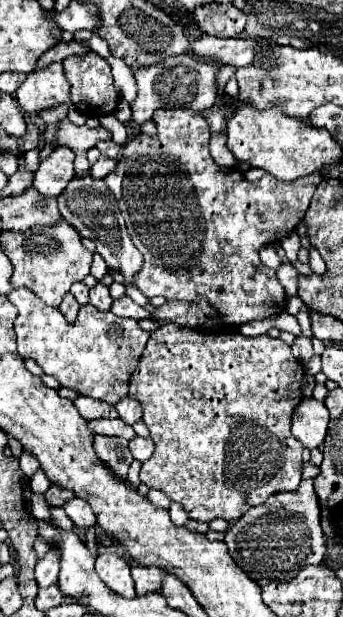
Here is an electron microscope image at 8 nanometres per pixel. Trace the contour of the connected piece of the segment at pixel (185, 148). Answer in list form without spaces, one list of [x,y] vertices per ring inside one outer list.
[[[157,110],[153,122],[157,134],[139,134],[129,140],[121,150],[117,168],[105,176],[107,188],[111,188],[119,202],[119,210],[123,210],[131,238],[143,254],[143,266],[135,274],[135,286],[147,298],[163,296],[167,300],[183,298],[185,302],[191,302],[191,298],[207,294],[223,314],[223,322],[231,322],[231,326],[281,314],[285,310],[287,294],[281,288],[275,270],[261,264],[259,248],[293,234],[323,176],[307,174],[293,182],[275,182],[271,174],[265,174],[261,180],[249,182],[237,168],[223,170],[223,166],[209,158],[209,124],[199,112]]]

